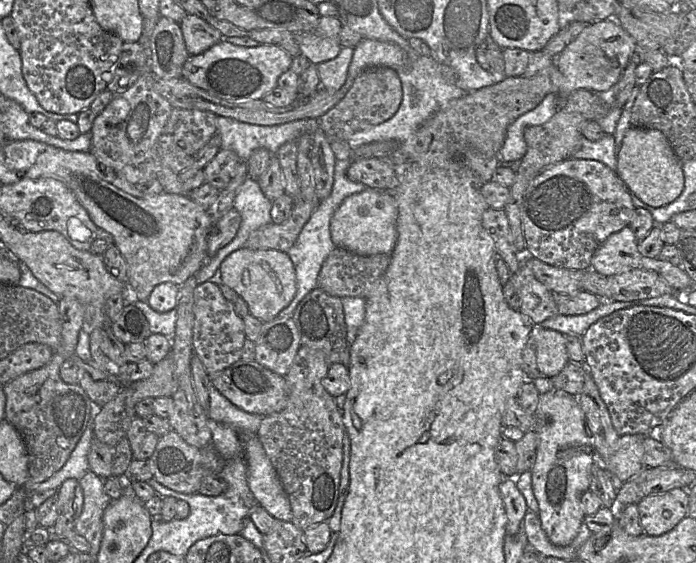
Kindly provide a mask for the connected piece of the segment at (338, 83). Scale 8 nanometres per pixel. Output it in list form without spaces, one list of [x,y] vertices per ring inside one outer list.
[[[342,47],[334,59],[317,64],[320,87],[337,91],[344,85],[353,52],[352,47]]]

